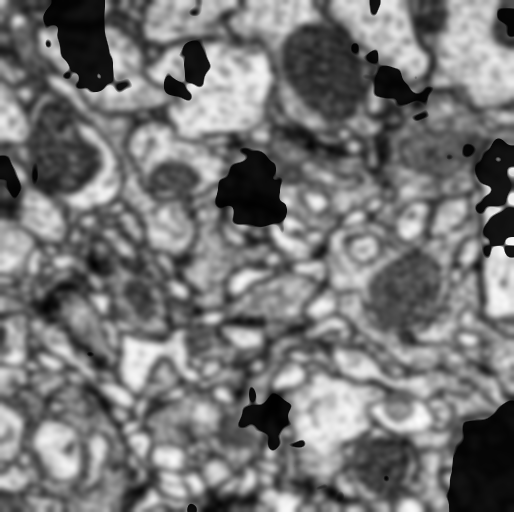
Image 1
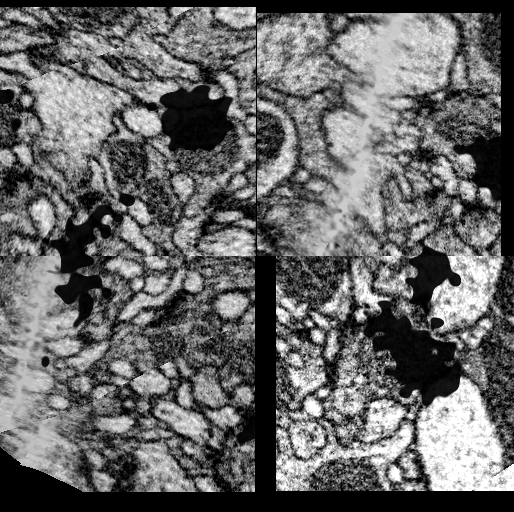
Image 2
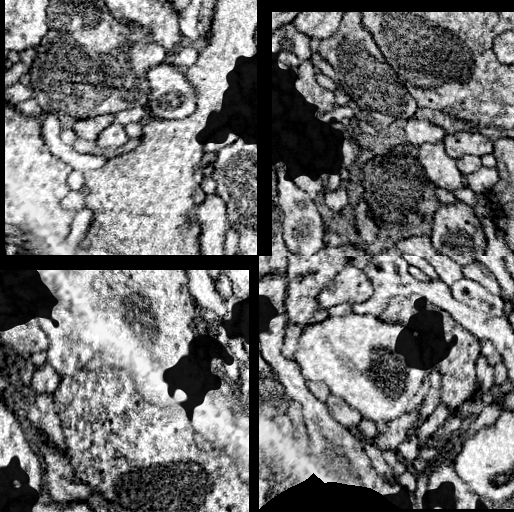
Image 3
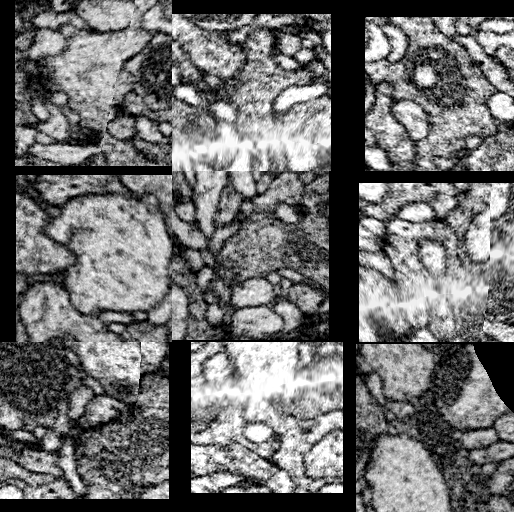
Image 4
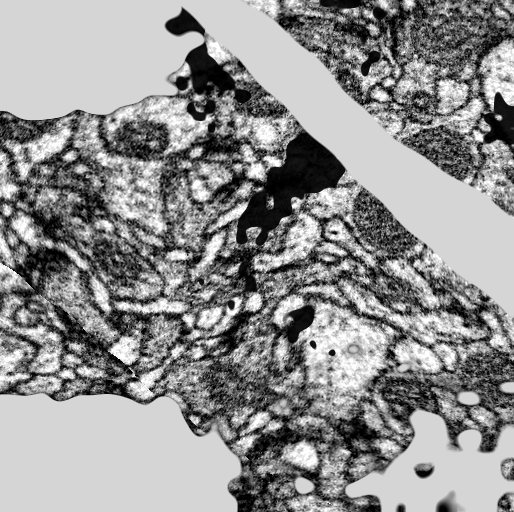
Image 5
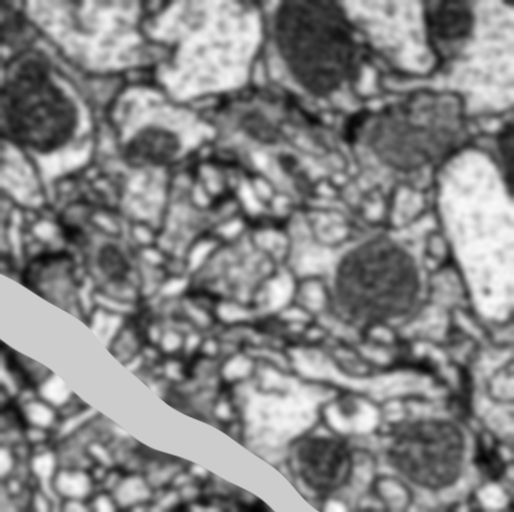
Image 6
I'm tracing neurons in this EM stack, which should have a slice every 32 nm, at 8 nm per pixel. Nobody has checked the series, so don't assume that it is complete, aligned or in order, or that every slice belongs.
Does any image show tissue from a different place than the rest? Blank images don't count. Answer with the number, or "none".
3

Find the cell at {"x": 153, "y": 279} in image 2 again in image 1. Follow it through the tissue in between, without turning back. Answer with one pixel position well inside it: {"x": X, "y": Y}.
{"x": 213, "y": 366}

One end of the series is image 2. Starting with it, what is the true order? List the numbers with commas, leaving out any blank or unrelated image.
2, 5, 6, 1, 4

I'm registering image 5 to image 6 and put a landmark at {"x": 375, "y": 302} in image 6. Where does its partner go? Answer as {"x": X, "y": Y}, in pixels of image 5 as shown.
{"x": 389, "y": 234}

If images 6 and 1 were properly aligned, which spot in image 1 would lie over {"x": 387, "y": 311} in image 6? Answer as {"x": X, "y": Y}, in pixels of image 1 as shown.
{"x": 410, "y": 319}

